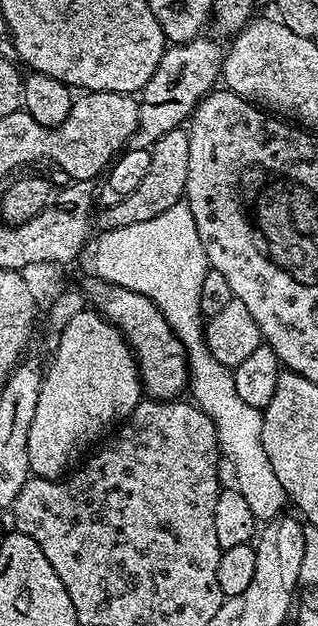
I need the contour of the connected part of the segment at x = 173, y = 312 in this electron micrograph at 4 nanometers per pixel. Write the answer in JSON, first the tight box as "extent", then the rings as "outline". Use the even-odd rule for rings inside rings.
{"extent":[93,201,288,518],"outline":[[[185,201],[177,202],[152,220],[108,230],[101,237],[98,243],[93,243],[93,277],[140,292],[160,308],[164,320],[168,320],[172,332],[184,344],[186,362],[190,365],[189,397],[214,421],[219,451],[234,469],[233,485],[240,496],[248,500],[254,518],[277,518],[288,499],[280,480],[276,480],[276,472],[272,472],[272,464],[268,464],[268,452],[264,452],[262,411],[236,396],[236,380],[231,367],[220,364],[206,343],[200,287],[204,285],[210,261],[206,258],[204,244],[200,244],[200,232],[196,232],[196,220],[192,220],[189,206]]]}

